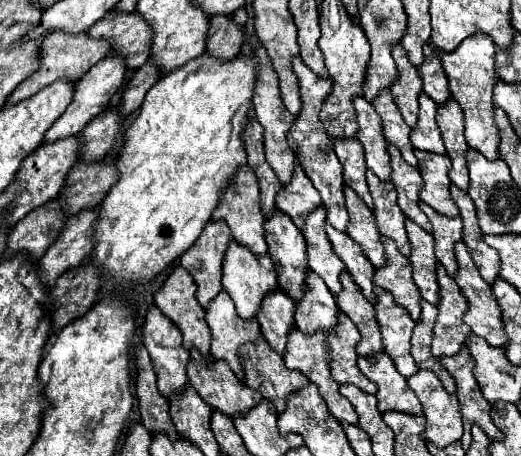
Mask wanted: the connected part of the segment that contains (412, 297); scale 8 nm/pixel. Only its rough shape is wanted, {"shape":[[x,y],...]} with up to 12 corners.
{"shape":[[382,237],[388,263],[374,283],[420,319],[420,291],[412,265],[392,239]]}

